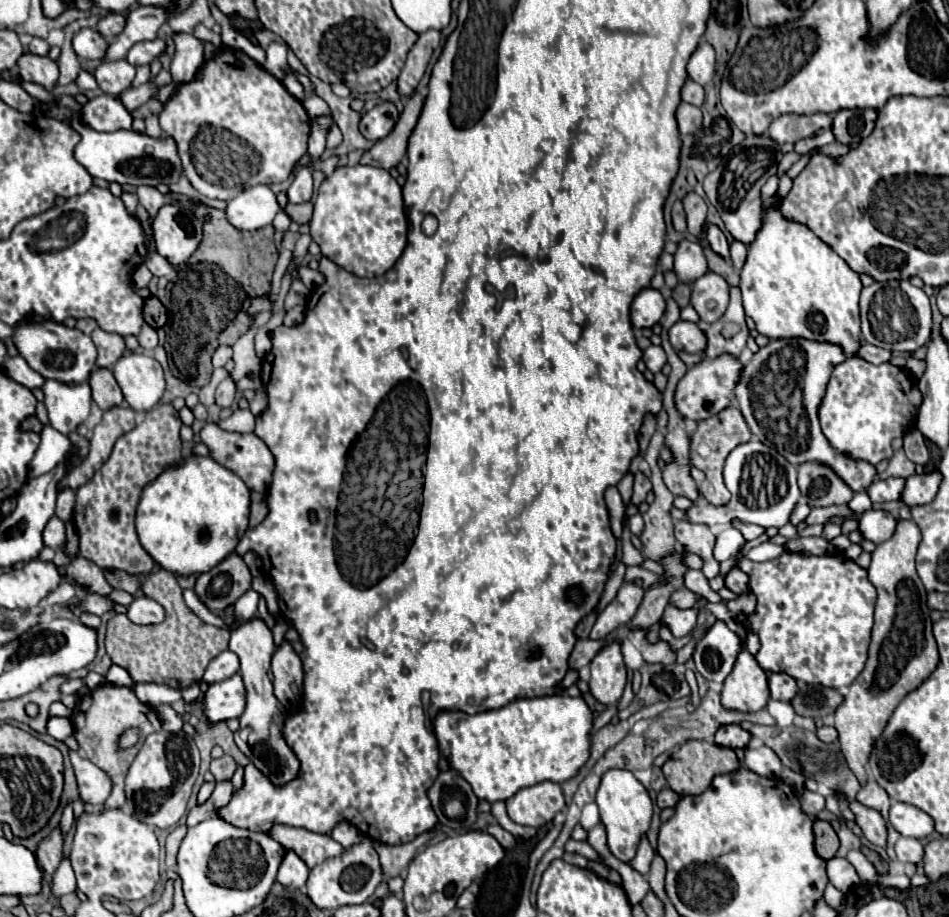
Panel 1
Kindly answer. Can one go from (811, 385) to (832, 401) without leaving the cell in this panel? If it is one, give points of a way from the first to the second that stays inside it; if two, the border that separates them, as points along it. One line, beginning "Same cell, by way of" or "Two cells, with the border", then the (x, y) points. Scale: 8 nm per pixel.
Two cells, with the border (845, 361), (839, 363), (833, 369), (827, 383), (825, 395), (823, 395), (818, 408), (820, 426), (823, 435), (829, 441)

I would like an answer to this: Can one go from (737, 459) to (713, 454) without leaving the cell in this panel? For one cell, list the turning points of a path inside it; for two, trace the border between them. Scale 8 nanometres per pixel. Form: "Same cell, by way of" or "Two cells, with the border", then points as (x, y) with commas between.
Two cells, with the border (703, 500), (712, 503), (714, 506), (726, 505), (731, 500), (731, 492), (727, 489), (723, 477), (724, 464), (727, 455), (735, 447), (750, 441)

